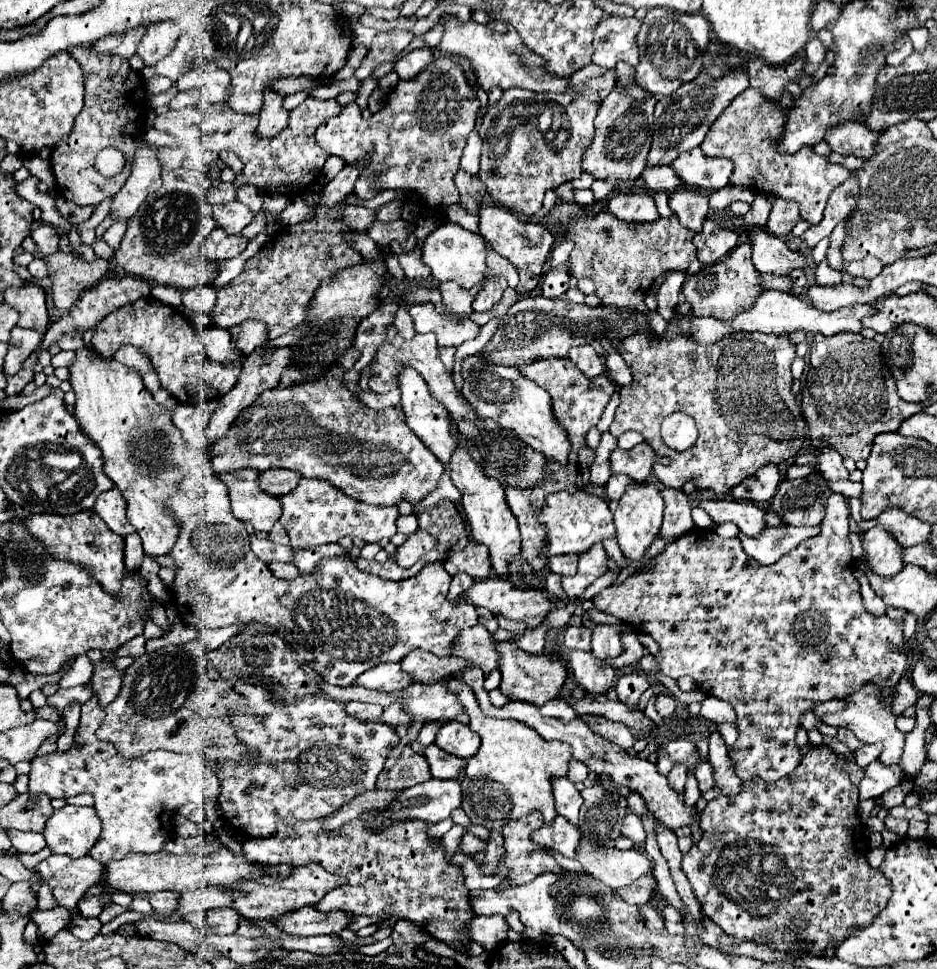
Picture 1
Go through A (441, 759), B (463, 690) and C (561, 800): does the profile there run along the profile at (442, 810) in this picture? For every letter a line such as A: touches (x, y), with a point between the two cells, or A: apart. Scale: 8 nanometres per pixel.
A: touches (444, 779)
B: touches (461, 793)
C: apart

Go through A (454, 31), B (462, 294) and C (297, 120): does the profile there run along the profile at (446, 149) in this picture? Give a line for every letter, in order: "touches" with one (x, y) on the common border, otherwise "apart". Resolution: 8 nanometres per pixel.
A: touches (444, 53)
B: apart
C: touches (318, 126)

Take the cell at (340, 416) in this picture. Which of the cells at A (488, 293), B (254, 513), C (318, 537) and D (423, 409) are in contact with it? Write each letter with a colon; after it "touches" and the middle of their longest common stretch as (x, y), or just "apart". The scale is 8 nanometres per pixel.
A: apart
B: touches (240, 469)
C: touches (347, 494)
D: touches (420, 438)

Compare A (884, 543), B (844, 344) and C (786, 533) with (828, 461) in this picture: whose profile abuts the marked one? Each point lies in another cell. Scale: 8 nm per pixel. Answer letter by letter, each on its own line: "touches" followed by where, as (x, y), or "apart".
A: apart
B: touches (832, 450)
C: apart

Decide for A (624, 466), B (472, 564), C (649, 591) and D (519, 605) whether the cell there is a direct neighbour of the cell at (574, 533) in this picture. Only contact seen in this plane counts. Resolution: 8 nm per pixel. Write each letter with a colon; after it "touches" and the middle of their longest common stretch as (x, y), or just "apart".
A: apart
B: apart
C: apart
D: apart

